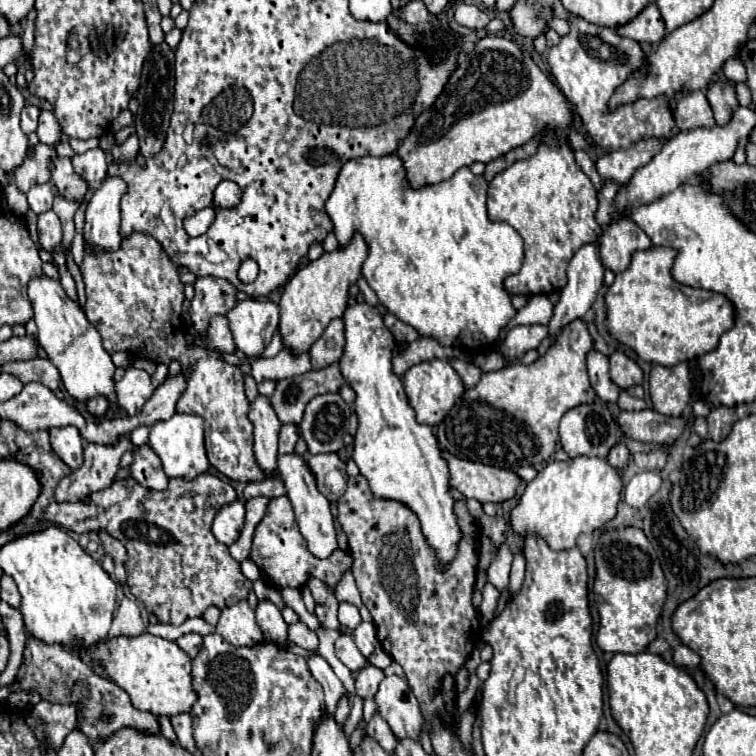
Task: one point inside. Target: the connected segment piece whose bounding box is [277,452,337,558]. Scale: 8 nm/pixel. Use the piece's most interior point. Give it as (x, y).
(311, 508)

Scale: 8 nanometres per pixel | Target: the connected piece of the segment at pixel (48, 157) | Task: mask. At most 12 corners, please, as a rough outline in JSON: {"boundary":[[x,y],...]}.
{"boundary":[[35,146],[35,156],[25,158],[13,182],[27,192],[33,184],[49,182],[49,162],[55,148]]}

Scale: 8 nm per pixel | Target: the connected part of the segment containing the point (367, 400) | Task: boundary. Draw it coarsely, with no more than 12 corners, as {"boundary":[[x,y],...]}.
{"boundary":[[349,306],[341,372],[353,460],[419,516],[443,564],[461,538],[449,470],[391,370],[379,310]]}

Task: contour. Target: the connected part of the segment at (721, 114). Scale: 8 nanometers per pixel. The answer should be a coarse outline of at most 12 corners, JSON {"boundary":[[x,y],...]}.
{"boundary":[[717,80],[707,88],[715,124],[737,110],[733,84]]}

